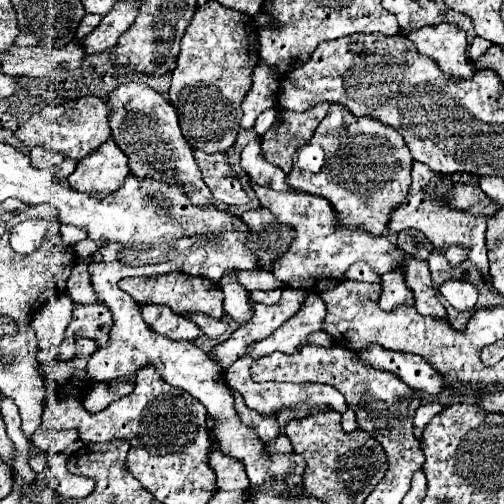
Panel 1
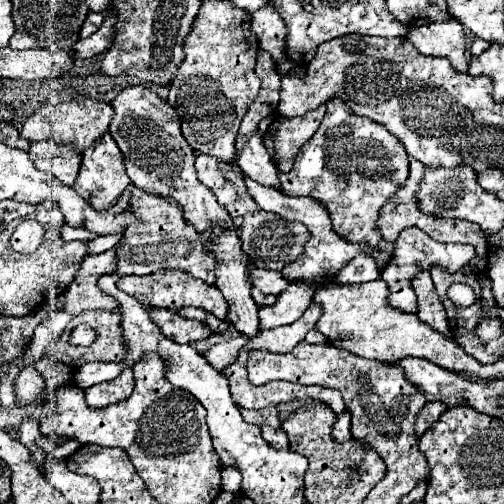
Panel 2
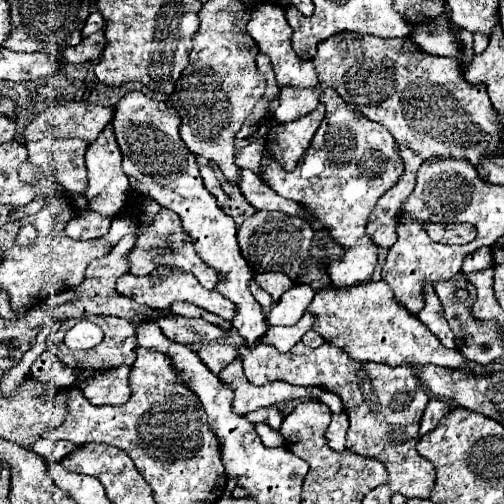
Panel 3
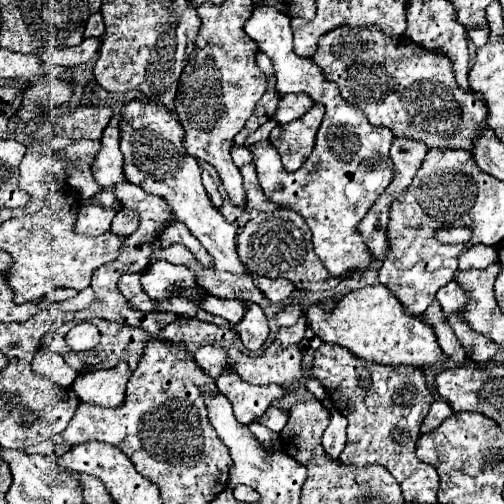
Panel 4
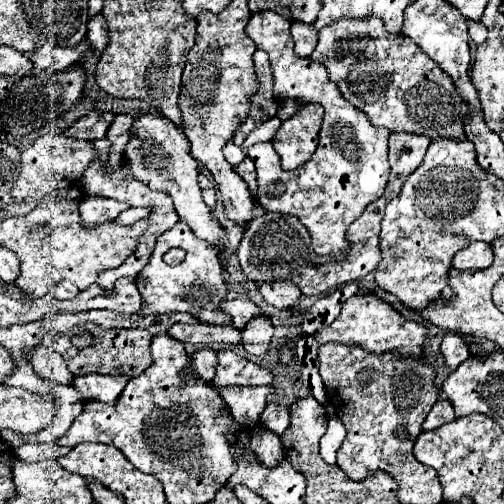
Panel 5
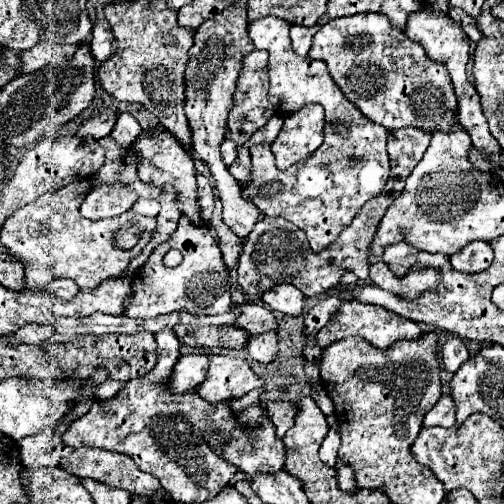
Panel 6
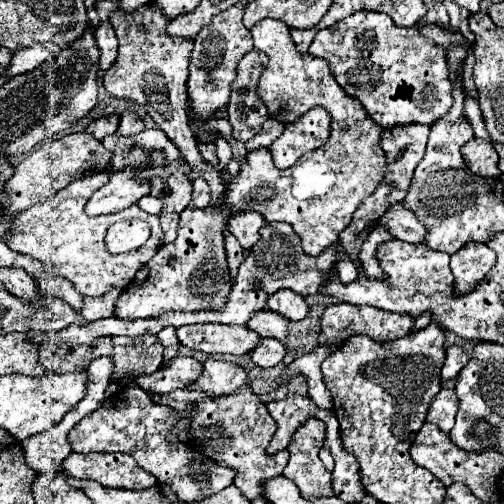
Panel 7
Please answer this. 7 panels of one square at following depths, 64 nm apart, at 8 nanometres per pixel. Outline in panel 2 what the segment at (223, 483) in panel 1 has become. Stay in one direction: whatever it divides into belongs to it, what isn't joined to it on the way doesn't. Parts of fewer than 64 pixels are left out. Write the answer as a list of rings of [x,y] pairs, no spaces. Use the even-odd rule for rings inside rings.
[[[222,468],[222,488],[228,492],[238,492],[240,490],[242,476],[236,468]]]

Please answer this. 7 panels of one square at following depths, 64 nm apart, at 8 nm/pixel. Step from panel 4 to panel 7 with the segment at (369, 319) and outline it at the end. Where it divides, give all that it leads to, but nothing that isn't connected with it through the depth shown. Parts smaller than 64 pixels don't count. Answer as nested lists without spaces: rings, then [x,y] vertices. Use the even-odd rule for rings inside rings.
[[[340,302],[340,304],[326,306],[322,316],[320,316],[320,322],[322,322],[322,332],[320,332],[318,342],[334,342],[334,340],[342,340],[346,336],[366,334],[372,340],[384,344],[384,342],[392,342],[400,336],[408,336],[412,332],[414,318],[404,316],[404,314],[386,312],[386,310],[380,310],[380,308],[372,308],[372,306],[352,306],[352,304]]]

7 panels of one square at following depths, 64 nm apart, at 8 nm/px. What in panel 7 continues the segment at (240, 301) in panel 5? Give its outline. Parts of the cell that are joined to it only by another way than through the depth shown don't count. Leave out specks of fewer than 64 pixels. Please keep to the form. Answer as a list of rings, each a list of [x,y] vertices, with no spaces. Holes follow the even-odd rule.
[[[270,310],[256,312],[250,318],[248,328],[256,330],[262,338],[276,338],[282,344],[286,344],[286,338],[288,338],[288,322],[286,322],[286,318],[282,318],[276,312],[270,312]]]

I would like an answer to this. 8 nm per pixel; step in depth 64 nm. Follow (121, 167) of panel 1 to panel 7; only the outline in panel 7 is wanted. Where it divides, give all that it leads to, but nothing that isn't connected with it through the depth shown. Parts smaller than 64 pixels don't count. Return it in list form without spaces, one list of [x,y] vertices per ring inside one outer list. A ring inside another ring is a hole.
[[[126,110],[120,114],[120,126],[118,126],[118,136],[132,136],[144,130],[144,122],[136,116],[136,112]]]

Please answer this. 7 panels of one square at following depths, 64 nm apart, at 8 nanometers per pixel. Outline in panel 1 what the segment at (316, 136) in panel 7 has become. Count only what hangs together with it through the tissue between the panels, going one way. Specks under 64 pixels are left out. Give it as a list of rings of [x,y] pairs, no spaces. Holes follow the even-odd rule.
[[[322,102],[310,108],[308,112],[278,110],[278,120],[262,136],[262,150],[266,160],[270,160],[288,174],[292,170],[294,152],[316,132],[320,120],[328,112],[328,106],[328,102]]]

